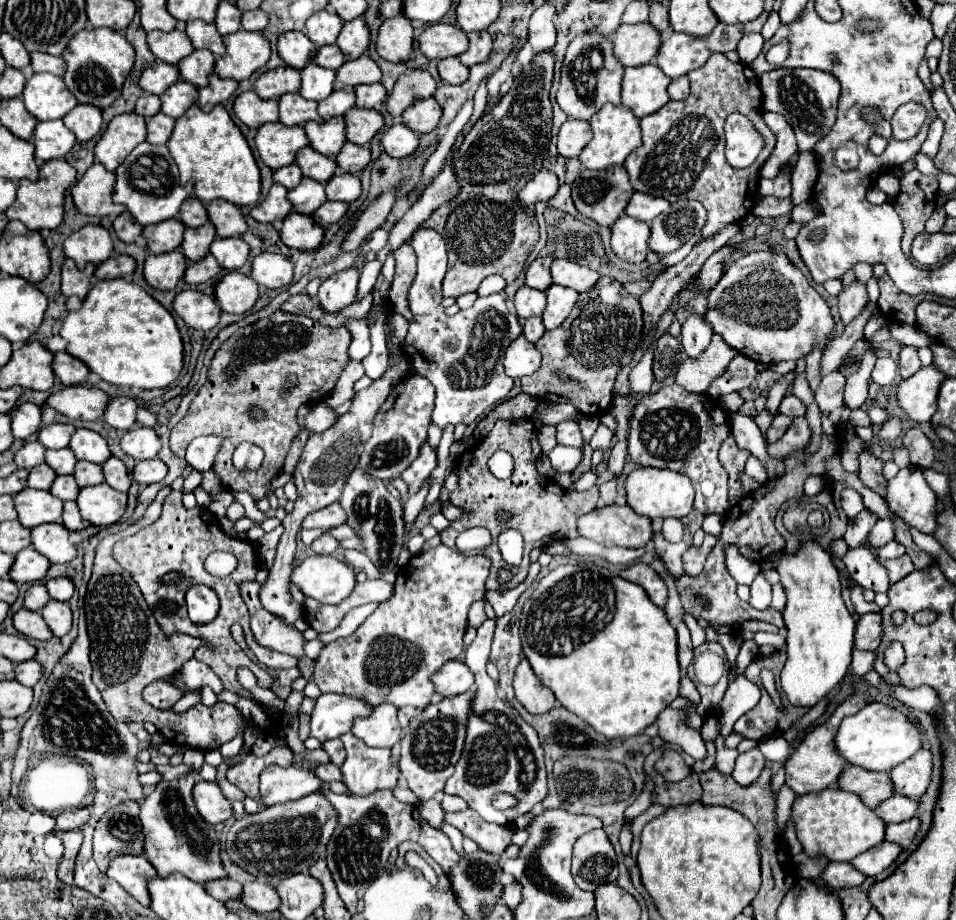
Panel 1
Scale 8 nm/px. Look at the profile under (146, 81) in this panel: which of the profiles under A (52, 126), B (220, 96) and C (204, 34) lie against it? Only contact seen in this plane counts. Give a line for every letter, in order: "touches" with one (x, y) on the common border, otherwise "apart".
A: apart
B: apart
C: apart

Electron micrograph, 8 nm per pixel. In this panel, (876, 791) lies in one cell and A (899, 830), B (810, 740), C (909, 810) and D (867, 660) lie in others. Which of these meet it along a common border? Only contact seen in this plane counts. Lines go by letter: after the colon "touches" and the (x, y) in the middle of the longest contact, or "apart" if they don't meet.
A: apart
B: touches (839, 774)
C: touches (883, 800)
D: apart

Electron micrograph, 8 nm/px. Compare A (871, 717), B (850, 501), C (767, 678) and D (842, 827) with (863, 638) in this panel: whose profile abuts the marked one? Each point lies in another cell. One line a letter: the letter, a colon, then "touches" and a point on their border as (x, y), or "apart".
A: apart
B: apart
C: apart
D: apart

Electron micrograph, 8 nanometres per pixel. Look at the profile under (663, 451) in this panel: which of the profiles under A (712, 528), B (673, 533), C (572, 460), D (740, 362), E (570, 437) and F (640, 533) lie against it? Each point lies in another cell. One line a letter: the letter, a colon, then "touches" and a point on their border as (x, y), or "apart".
A: touches (713, 513)
B: apart
C: apart
D: touches (712, 397)
E: apart
F: apart

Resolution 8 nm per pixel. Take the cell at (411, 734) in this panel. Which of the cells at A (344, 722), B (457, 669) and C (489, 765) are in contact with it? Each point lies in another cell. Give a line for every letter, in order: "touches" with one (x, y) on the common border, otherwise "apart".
A: apart
B: touches (454, 695)
C: touches (464, 741)

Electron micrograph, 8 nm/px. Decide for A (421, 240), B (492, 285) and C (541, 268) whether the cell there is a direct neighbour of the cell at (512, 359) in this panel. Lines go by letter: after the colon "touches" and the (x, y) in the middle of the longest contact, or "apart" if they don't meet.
A: touches (504, 355)
B: apart
C: apart

